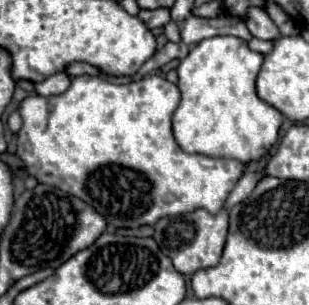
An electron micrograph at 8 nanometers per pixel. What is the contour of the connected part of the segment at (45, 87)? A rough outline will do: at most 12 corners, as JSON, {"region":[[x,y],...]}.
{"region":[[65,72],[35,84],[41,96],[63,94],[71,84]]}

